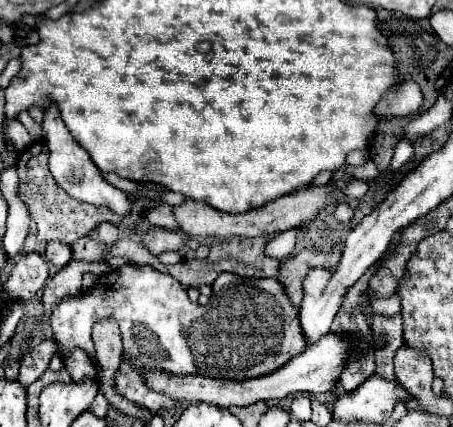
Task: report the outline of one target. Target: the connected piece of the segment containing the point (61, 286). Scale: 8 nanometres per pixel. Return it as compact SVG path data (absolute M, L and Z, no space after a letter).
M70 261L66 267L62 267L56 275L52 275L44 289L42 289L42 305L44 305L44 319L50 317L52 305L56 305L64 295L74 295L82 291L82 275L84 273L104 275L112 271L108 263L86 263L86 261Z

